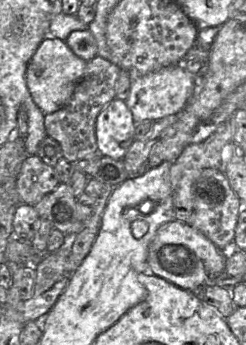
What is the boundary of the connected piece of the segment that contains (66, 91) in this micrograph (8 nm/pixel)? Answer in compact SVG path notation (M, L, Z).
M50 32L46 35L26 71L29 92L44 114L53 113L68 102L83 76L86 65L87 62L74 54L65 41L55 38Z

